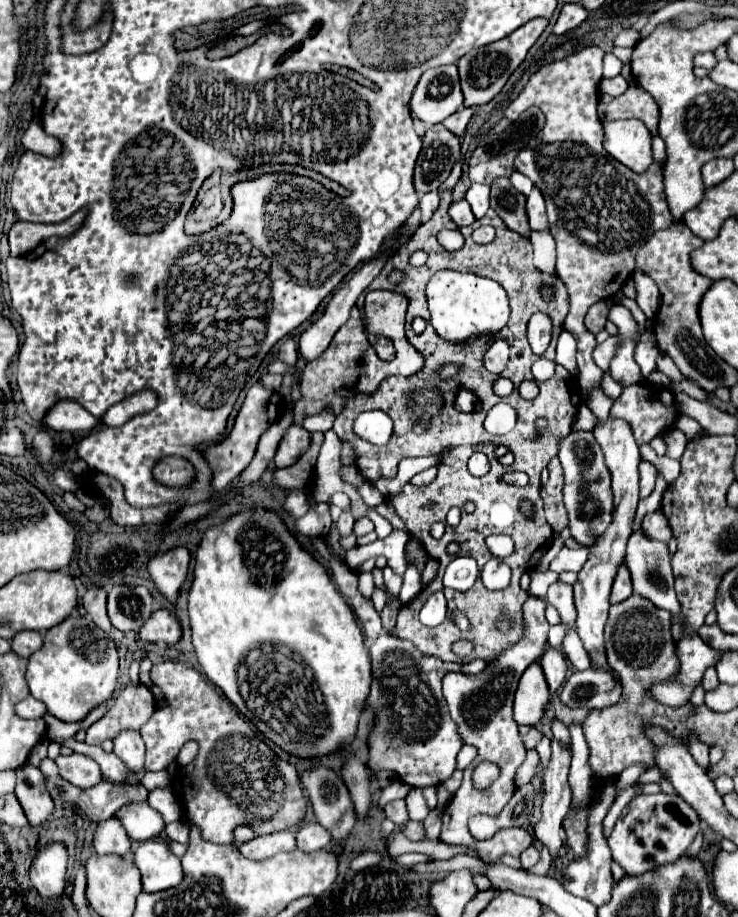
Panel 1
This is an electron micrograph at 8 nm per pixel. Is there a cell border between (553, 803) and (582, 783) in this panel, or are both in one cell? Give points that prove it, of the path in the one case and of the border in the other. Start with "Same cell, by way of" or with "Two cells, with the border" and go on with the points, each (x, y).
Two cells, with the border (569, 745), (572, 748), (572, 762), (570, 772), (568, 775), (568, 781), (572, 790), (572, 801)

